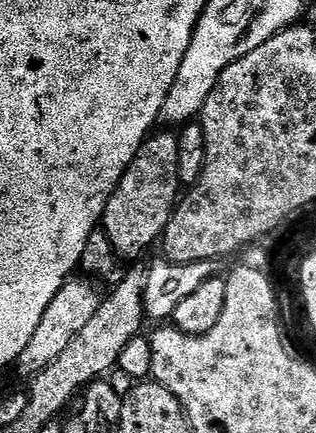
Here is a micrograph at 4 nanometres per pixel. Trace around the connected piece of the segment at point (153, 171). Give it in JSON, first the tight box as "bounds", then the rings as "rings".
{"bounds":[101,133,180,261],"rings":[[[174,133],[158,134],[151,134],[136,153],[102,215],[101,230],[105,231],[108,241],[112,241],[112,249],[122,261],[141,260],[138,258],[161,240],[174,208],[180,202],[178,137]]]}

